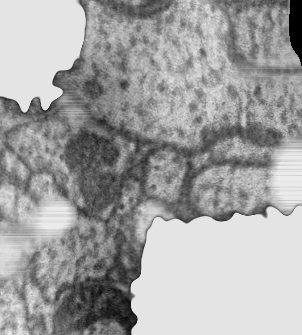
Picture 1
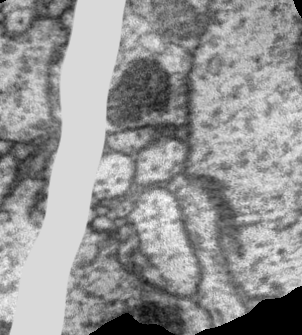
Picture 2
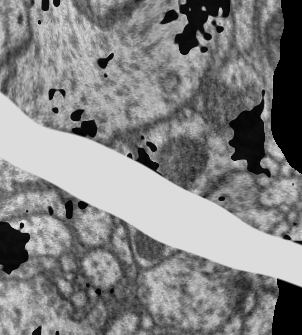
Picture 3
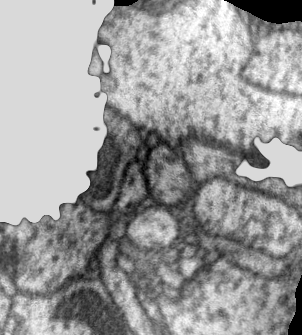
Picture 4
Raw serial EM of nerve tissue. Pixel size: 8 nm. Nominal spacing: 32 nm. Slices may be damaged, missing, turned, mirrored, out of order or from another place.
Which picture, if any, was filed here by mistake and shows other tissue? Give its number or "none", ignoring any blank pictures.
none

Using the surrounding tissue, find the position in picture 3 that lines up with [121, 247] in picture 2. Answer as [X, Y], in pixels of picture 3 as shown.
[34, 275]

